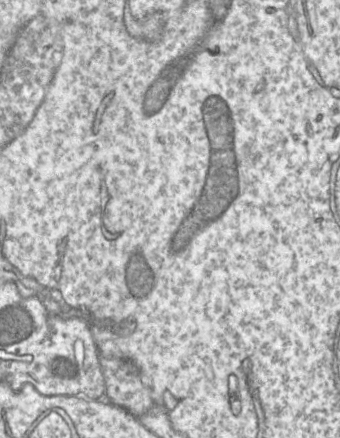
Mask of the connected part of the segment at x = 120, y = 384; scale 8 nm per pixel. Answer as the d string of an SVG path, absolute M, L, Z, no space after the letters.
M101 357L105 380L104 400L139 418L154 404L152 391L137 367L120 358Z

